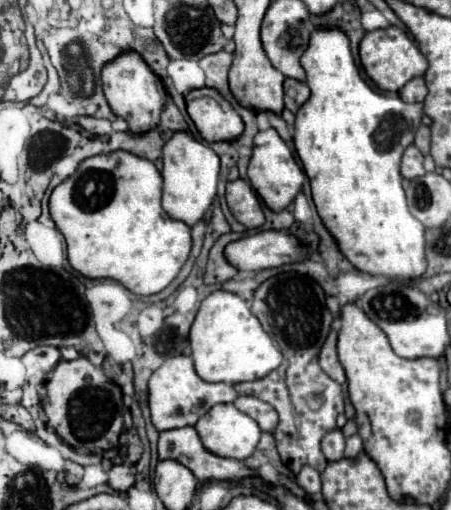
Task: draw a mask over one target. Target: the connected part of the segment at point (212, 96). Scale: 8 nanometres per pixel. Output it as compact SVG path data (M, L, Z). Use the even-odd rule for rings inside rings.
M199 88L185 94L187 114L207 142L235 140L243 132L243 120L215 88Z

